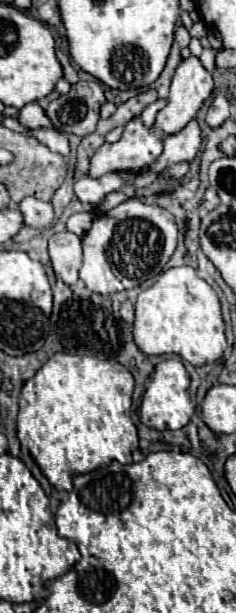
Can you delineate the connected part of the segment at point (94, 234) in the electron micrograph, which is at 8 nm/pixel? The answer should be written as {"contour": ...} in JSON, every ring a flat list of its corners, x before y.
{"contour":[[131,197,125,203,117,205,115,209,99,213,91,229,83,235,83,267,79,271,79,277,87,285,89,291,95,291,101,295,133,289,141,285,143,281,157,277,163,271,165,263,171,259,171,255,177,249,177,237,179,237,177,223,167,209,159,205,147,205,141,199]]}

